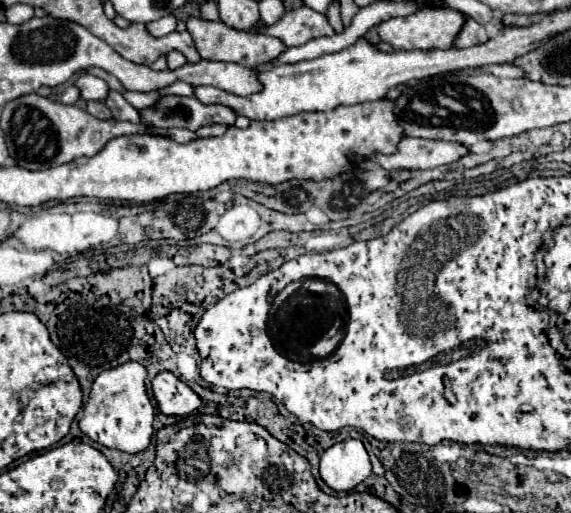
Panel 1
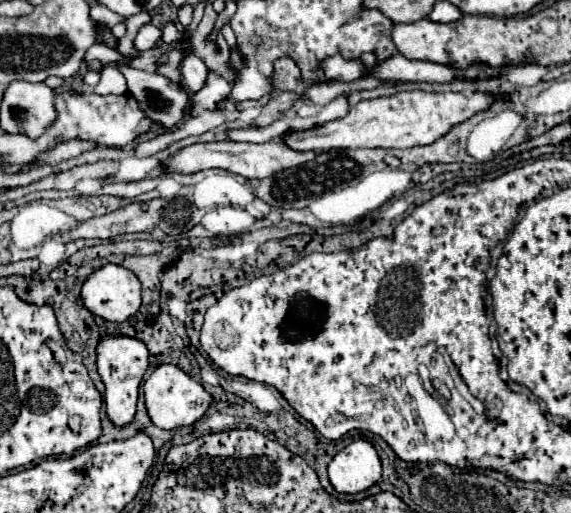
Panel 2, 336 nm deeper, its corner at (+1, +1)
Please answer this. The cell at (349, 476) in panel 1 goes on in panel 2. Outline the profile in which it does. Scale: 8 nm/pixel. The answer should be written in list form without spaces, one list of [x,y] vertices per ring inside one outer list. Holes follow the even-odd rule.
[[[353,441],[329,463],[329,481],[337,493],[361,493],[381,481],[381,459],[369,441]]]

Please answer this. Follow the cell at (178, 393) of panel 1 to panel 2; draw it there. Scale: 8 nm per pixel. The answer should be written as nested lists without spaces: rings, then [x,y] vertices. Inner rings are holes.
[[[159,365],[153,371],[153,375],[145,381],[143,395],[145,395],[147,415],[151,423],[159,429],[177,429],[193,425],[205,415],[205,411],[213,403],[213,397],[203,389],[203,385],[175,365]]]

